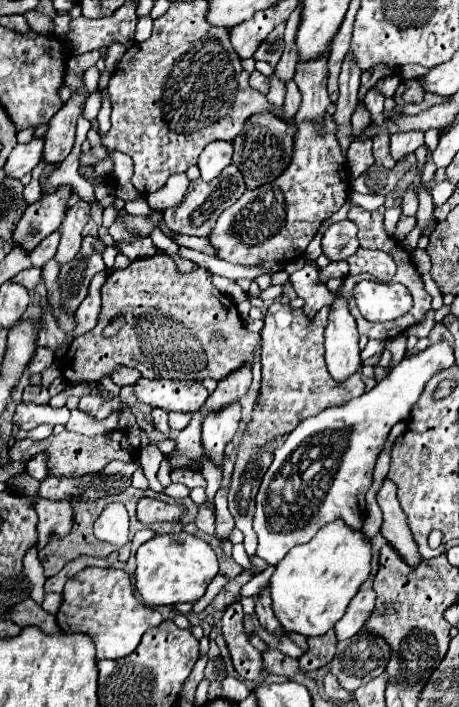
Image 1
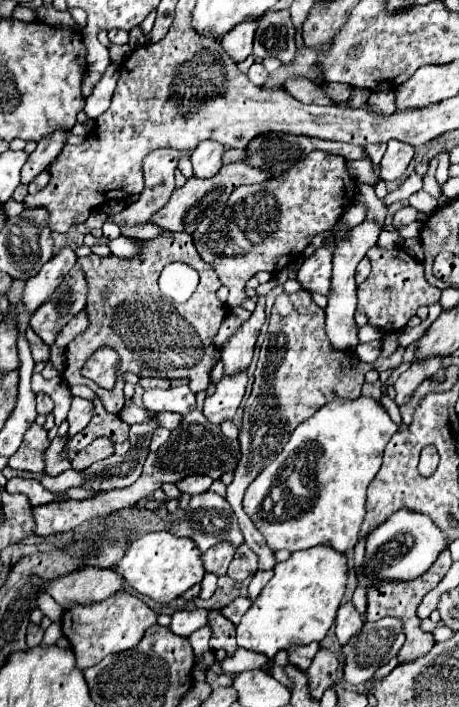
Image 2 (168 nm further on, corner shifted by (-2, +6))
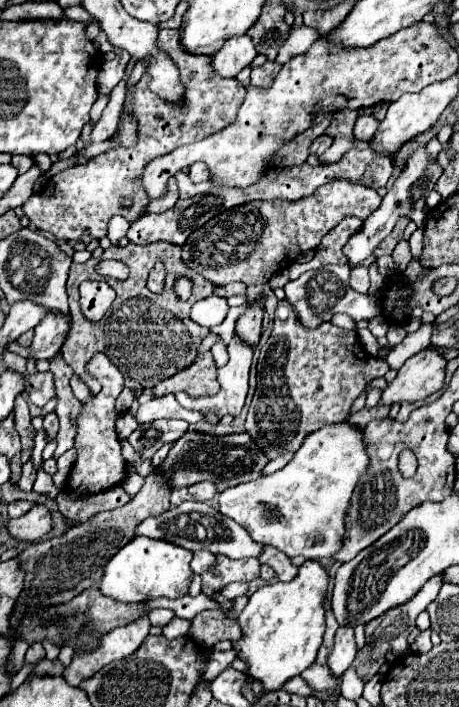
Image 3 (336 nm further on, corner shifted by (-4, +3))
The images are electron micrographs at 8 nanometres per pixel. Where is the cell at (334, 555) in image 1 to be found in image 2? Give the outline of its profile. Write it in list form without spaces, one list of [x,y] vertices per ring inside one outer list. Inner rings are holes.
[[[312,547],[296,551],[288,561],[276,563],[274,577],[252,601],[236,627],[240,647],[262,653],[272,661],[278,651],[290,651],[292,645],[320,643],[336,619],[346,589],[346,557],[332,547]]]

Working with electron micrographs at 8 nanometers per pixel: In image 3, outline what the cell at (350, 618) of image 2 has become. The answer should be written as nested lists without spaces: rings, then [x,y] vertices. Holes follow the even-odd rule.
[[[340,626],[336,632],[336,644],[332,648],[332,654],[328,656],[328,668],[332,674],[344,674],[354,656],[356,656],[356,640],[354,640],[354,628],[352,626]]]

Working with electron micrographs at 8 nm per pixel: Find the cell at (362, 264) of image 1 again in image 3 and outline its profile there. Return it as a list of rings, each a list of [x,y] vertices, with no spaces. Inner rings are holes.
[[[364,264],[352,268],[350,286],[352,286],[356,292],[362,292],[362,294],[368,292],[368,288],[370,288],[370,278],[368,278],[368,268],[366,268]]]

